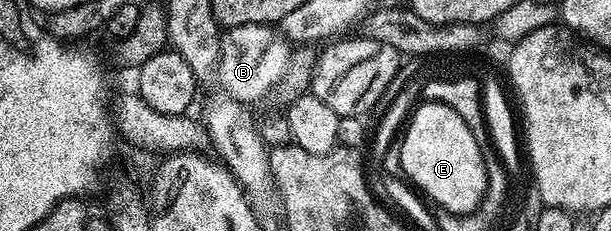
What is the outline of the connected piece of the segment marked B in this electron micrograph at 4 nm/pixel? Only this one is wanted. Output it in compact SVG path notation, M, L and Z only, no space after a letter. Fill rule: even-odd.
M245 23L228 27L221 34L221 54L216 81L228 99L253 104L259 101L273 85L282 81L290 64L291 48L287 40L270 25Z

